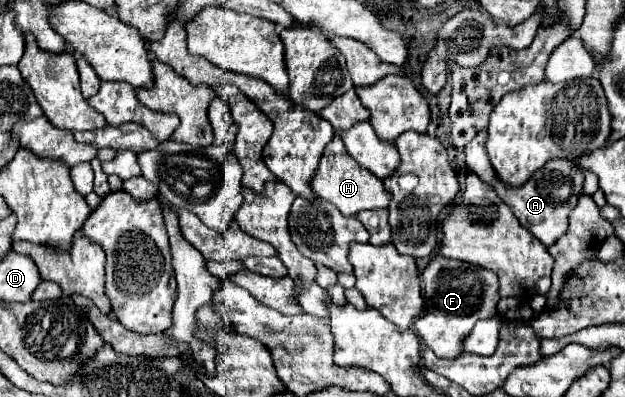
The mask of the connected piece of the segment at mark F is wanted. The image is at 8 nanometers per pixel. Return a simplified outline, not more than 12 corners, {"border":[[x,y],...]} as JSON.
{"border":[[434,256],[414,330],[438,358],[492,318],[498,276]]}

